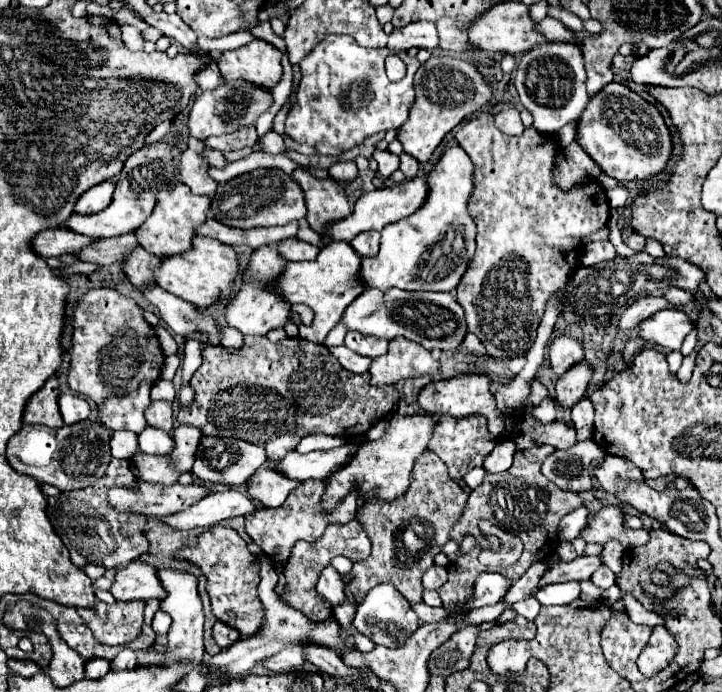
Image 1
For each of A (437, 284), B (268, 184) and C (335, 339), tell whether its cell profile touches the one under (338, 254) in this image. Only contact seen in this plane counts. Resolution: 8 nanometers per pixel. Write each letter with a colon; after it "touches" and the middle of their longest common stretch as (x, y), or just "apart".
A: touches (360, 273)
B: apart
C: touches (329, 331)

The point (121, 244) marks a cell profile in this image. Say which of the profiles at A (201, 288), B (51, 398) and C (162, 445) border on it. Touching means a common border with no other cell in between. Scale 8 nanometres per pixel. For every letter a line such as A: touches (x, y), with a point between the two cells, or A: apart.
A: apart
B: apart
C: apart

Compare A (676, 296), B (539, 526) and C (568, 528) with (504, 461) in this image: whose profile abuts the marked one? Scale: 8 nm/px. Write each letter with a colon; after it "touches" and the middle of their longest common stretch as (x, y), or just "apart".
A: apart
B: touches (504, 470)
C: apart

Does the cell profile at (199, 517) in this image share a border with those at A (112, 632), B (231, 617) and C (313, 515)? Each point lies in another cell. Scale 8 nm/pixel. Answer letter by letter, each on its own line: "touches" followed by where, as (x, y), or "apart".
A: apart
B: touches (212, 526)
C: touches (252, 512)

